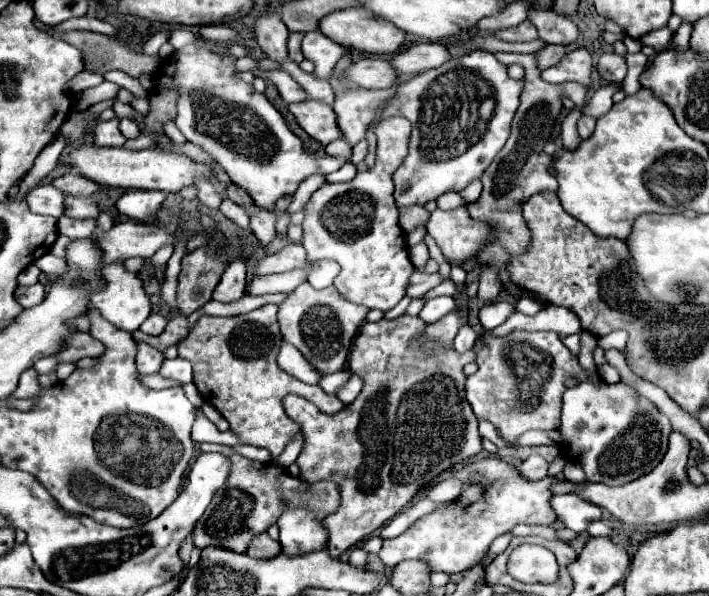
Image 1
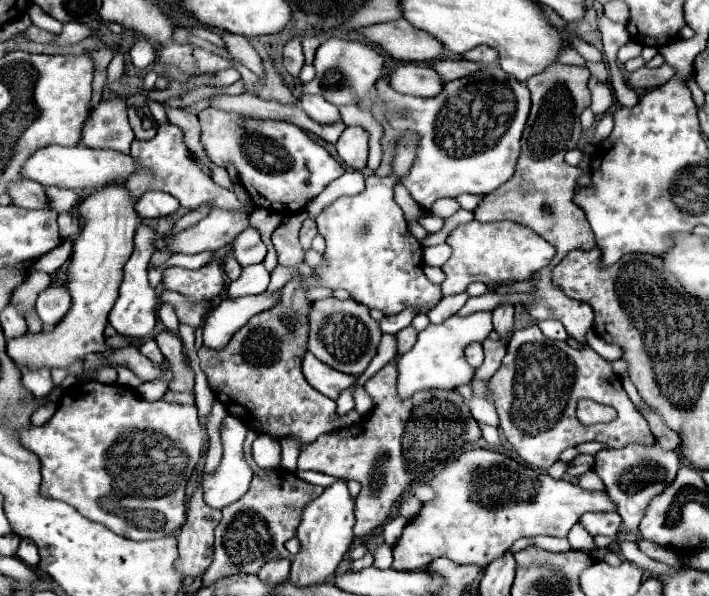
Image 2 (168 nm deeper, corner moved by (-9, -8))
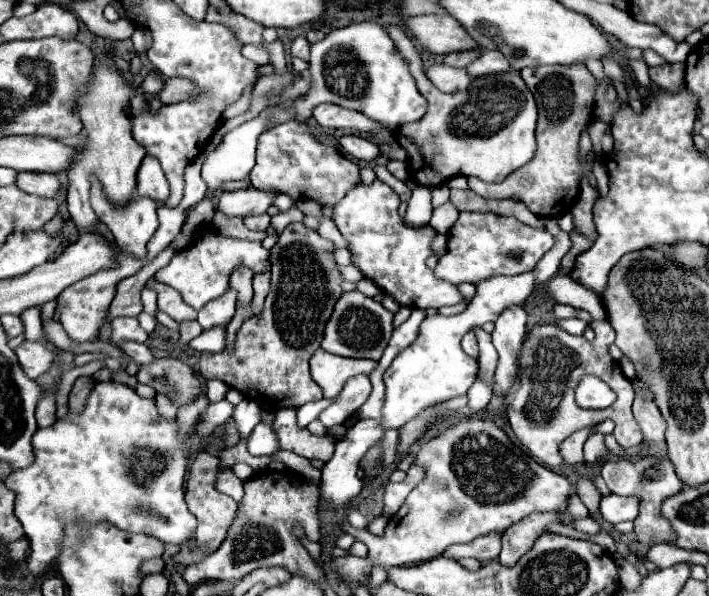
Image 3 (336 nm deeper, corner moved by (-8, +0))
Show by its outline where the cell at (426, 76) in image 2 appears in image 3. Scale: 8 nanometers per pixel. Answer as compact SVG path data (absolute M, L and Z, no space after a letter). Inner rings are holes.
M434 62L428 66L426 70L426 78L442 92L456 92L456 90L464 90L468 88L468 84L472 82L472 76L468 76L464 70L452 68L444 62Z

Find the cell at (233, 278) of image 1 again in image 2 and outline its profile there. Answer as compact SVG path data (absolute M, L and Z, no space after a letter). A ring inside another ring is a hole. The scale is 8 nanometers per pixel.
M247 228L245 232L241 232L241 236L235 238L233 252L241 266L249 266L249 264L263 262L267 254L267 246L263 244L257 228Z

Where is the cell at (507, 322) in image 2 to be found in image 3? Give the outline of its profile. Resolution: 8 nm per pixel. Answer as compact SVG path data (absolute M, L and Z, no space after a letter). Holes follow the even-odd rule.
M508 306L494 324L496 328L492 332L492 342L500 356L494 394L504 396L518 370L518 352L526 334L526 312L520 306Z

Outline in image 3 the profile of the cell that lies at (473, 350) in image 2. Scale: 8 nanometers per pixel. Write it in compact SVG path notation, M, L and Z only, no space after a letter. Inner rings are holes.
M468 332L464 338L462 338L462 348L468 356L472 358L478 358L478 340L476 340L476 334L474 332Z

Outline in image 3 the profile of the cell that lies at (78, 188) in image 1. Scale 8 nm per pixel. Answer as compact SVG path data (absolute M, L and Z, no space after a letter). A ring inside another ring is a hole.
M22 172L18 174L18 188L22 188L28 194L44 196L44 198L56 198L60 192L60 180L58 176L48 174L34 174L34 172Z

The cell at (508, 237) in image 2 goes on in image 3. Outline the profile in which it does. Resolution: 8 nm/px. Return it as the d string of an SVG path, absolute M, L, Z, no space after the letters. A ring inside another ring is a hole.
M462 212L448 232L446 254L438 258L434 274L450 284L480 282L488 276L518 276L530 272L536 262L554 246L554 236L546 228L532 228L512 216L482 212Z

